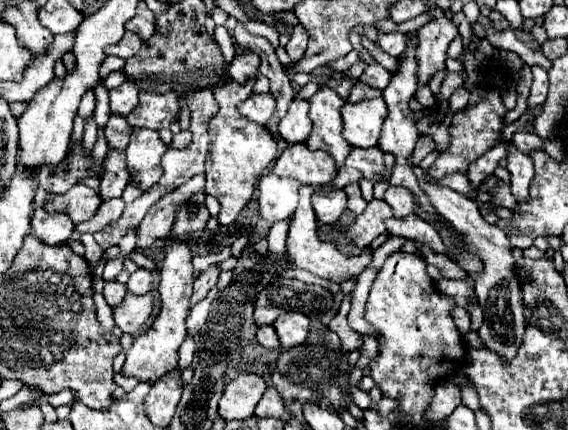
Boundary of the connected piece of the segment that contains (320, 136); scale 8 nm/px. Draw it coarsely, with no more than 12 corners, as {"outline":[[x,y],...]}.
{"outline":[[320,87],[310,97],[310,149],[344,167],[352,149],[342,137],[340,95]]}

